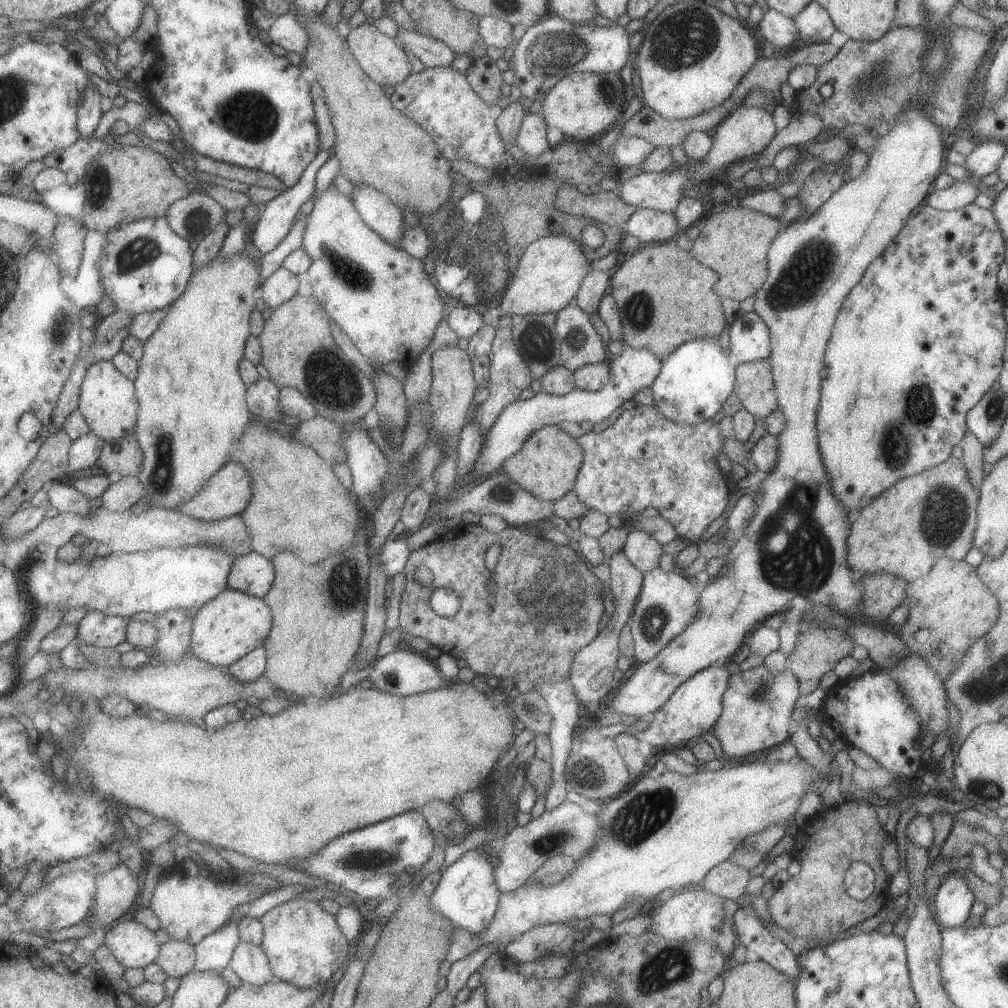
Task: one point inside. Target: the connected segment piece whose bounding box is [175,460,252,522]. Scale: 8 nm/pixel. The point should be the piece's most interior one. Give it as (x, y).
(228, 493)

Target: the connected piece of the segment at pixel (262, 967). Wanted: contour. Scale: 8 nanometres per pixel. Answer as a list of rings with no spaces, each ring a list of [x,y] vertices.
[[[242,941],[235,950],[230,968],[242,983],[254,986],[264,986],[277,979],[262,946],[257,947]]]

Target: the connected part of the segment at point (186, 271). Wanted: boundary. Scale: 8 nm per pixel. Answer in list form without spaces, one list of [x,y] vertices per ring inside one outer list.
[[[148,217],[129,225],[115,227],[106,234],[106,238],[108,242],[105,243],[99,269],[106,297],[115,302],[116,311],[131,315],[157,312],[171,305],[185,293],[196,270],[194,245],[176,234],[166,217]]]

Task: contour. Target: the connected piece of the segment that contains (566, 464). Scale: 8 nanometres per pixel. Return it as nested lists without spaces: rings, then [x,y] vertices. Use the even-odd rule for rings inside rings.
[[[546,425],[525,442],[520,452],[505,460],[503,470],[541,501],[560,500],[574,490],[584,461],[581,444],[573,437],[559,426]]]

